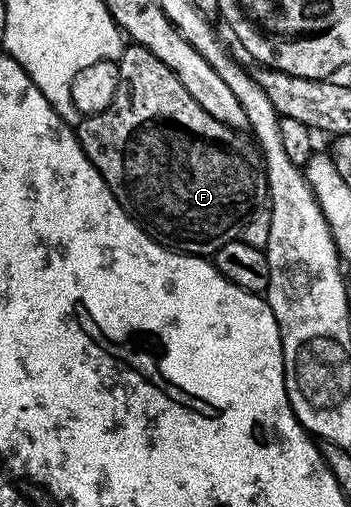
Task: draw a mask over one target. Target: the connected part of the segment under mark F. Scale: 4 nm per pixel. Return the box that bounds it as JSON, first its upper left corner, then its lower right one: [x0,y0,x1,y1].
[75,46,268,256]

